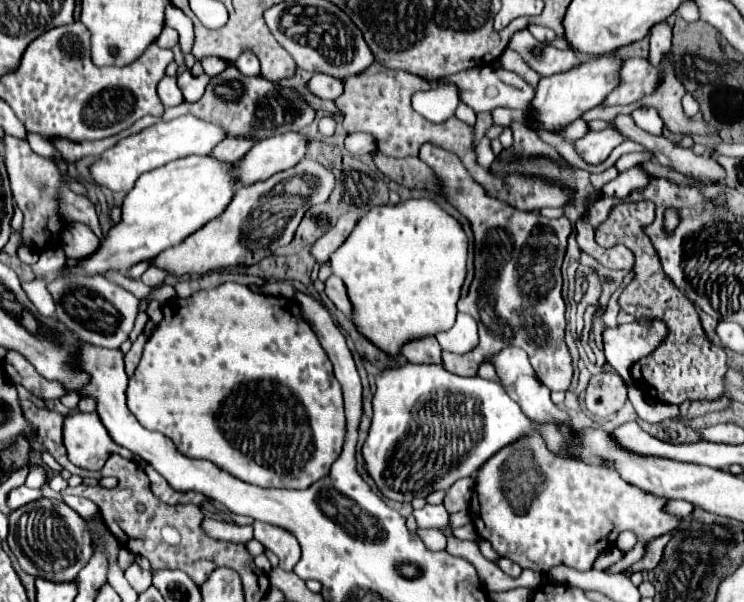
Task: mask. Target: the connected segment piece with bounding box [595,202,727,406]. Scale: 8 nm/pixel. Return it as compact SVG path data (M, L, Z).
M651 202L621 203L613 207L611 214L595 231L596 242L610 248L615 244L625 244L633 256L635 278L623 290L619 304L625 312L631 312L637 320L663 320L669 326L669 336L645 358L633 366L637 386L643 394L665 402L683 404L685 400L707 400L715 402L723 398L723 376L727 372L727 358L721 346L715 346L701 328L699 314L689 298L663 274L657 250L645 236L643 226L655 217L655 205Z

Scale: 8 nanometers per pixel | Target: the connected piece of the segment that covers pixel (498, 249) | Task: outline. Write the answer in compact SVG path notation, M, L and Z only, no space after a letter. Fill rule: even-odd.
M429 142L423 144L419 158L425 164L429 164L435 170L435 174L441 178L447 200L463 216L469 218L469 222L473 226L473 234L475 234L475 280L469 288L469 294L457 302L457 310L471 314L477 320L479 344L467 354L443 352L443 366L459 376L475 376L479 364L483 360L489 360L491 354L495 354L497 350L501 350L505 346L519 346L529 354L529 360L531 360L531 366L533 366L537 378L547 388L551 388L553 392L567 392L571 386L571 378L573 378L573 366L571 366L569 348L565 344L565 302L563 302L563 294L561 294L561 286L563 286L561 262L563 262L563 256L567 250L567 238L573 230L571 222L567 218L549 220L537 212L523 212L523 210L509 206L507 202L491 198L487 194L487 190L483 190L483 186L479 186L479 182L475 182L467 174L463 162L453 152L443 150L441 146L435 146ZM543 228L551 228L549 240L545 234L543 244L539 244L537 240L533 242L533 232L539 232Z

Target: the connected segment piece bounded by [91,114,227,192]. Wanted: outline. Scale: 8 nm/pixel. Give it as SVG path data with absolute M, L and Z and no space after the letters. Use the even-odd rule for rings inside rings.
M191 114L169 120L169 122L159 122L147 130L143 130L141 134L129 136L125 140L121 140L117 146L113 146L111 150L103 152L95 164L91 166L91 174L95 178L95 184L109 188L113 192L129 192L137 178L145 172L151 172L167 162L185 158L185 156L193 156L193 154L211 154L211 150L223 142L223 138L227 138L227 130L223 130L223 126L215 126L213 122L203 122Z

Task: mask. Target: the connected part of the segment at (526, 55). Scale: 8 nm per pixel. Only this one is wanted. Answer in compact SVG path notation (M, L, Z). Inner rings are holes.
M529 30L515 32L509 40L509 48L517 52L539 76L565 72L583 62L583 56L579 60L573 50L557 50L555 46L535 40Z

